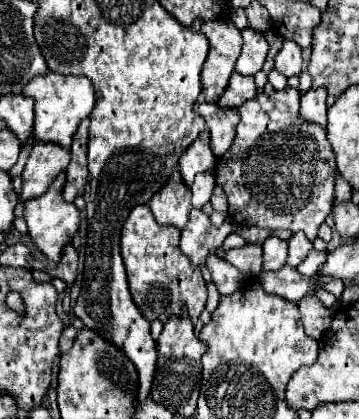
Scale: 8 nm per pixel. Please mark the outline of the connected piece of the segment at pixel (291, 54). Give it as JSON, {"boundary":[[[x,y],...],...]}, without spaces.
{"boundary":[[[284,41],[282,49],[276,55],[274,65],[286,77],[300,75],[300,69],[302,69],[302,51],[300,51],[300,47],[296,43],[292,43],[292,41]]]}

